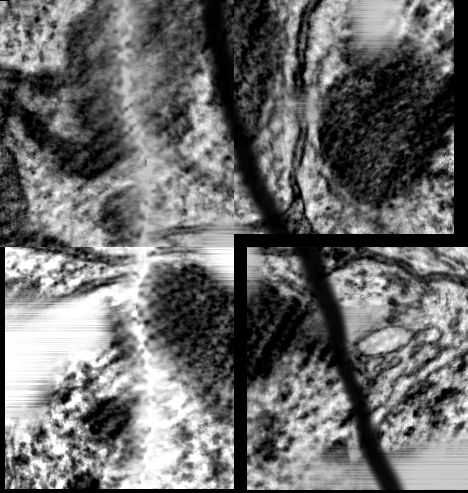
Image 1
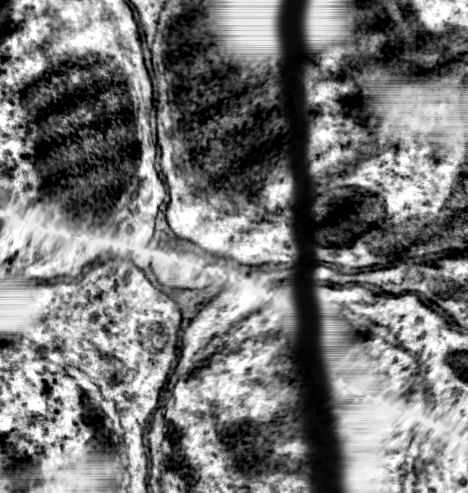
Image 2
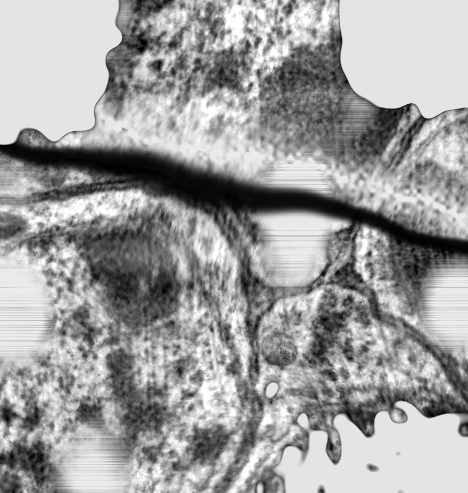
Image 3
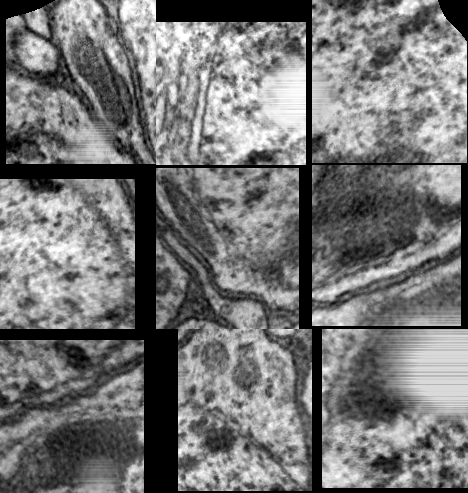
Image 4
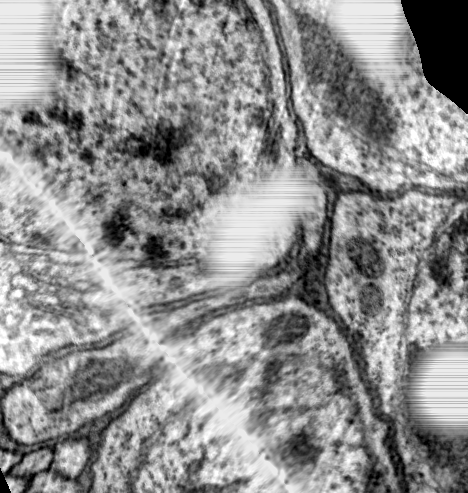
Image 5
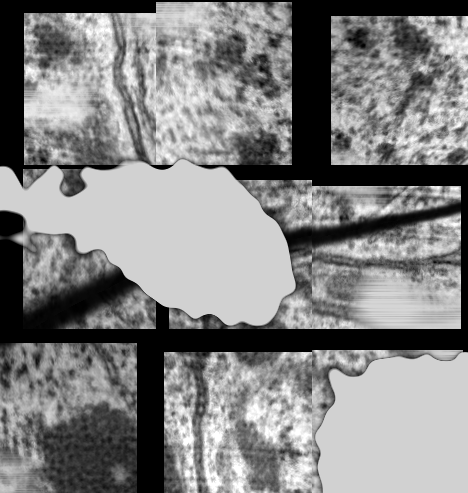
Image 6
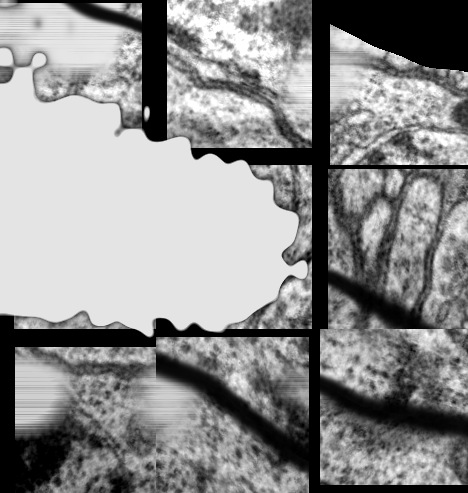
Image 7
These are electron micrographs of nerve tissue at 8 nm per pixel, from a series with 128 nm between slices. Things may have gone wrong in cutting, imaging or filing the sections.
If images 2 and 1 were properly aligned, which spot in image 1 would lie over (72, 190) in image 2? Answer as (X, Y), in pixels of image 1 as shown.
(397, 179)

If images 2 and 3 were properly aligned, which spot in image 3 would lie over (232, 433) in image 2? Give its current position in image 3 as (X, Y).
(169, 413)

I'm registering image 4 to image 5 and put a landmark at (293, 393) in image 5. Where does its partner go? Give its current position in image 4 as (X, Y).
(55, 309)

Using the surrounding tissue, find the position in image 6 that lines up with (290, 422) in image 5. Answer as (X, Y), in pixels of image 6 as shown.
(254, 439)

